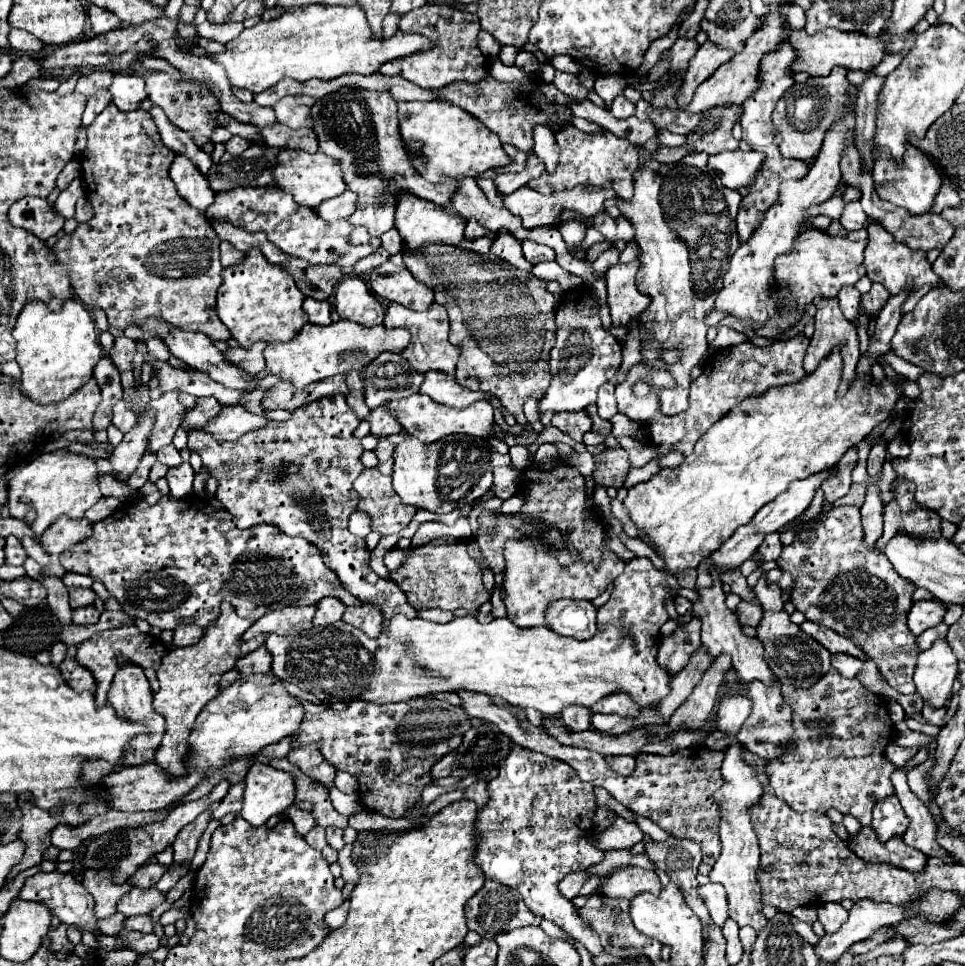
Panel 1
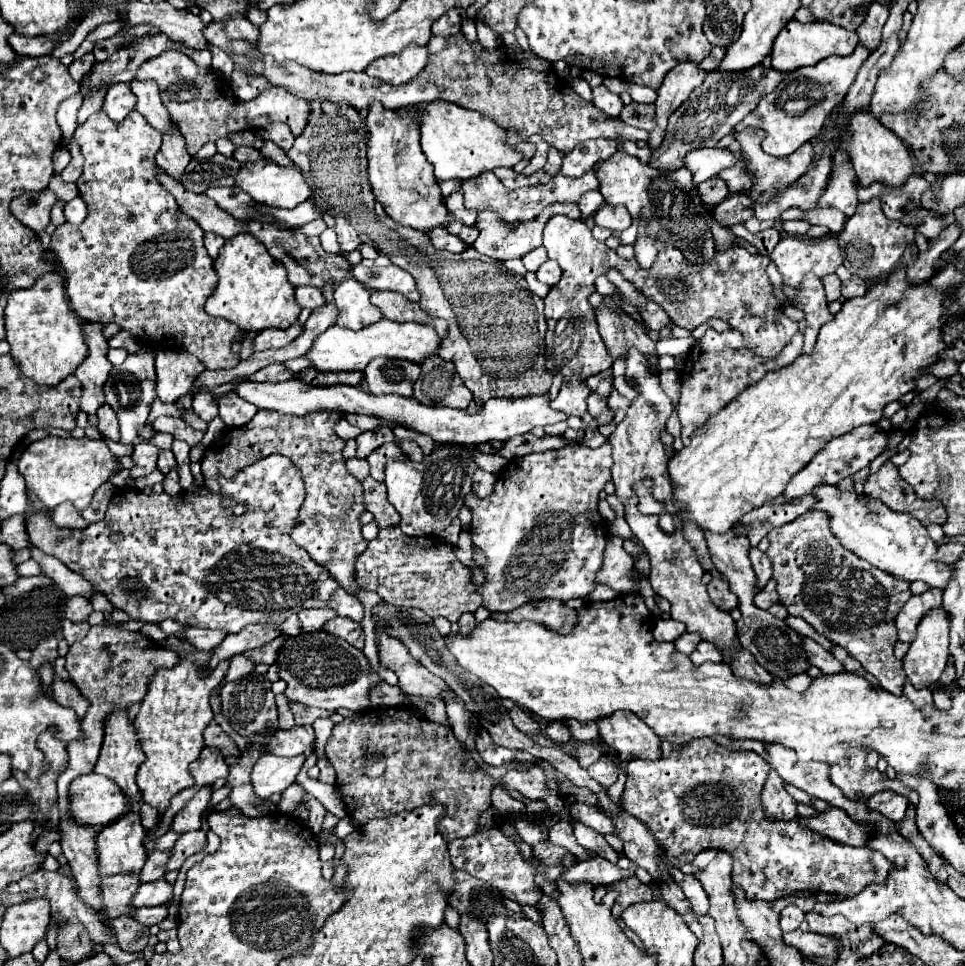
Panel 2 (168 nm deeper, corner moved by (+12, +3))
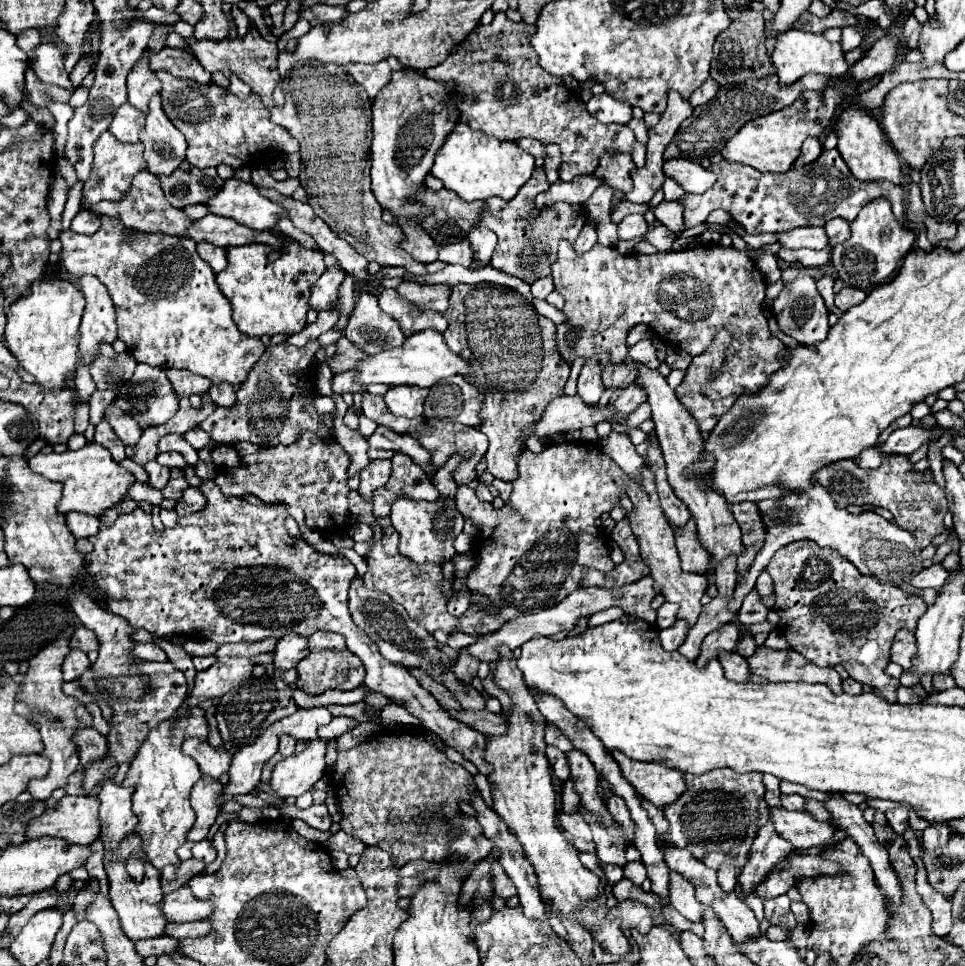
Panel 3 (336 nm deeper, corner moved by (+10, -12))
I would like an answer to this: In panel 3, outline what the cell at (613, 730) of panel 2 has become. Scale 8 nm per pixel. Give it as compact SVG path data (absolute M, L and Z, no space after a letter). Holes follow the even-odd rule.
M621 752L611 754L619 764L625 780L633 784L635 790L657 808L673 804L683 792L687 792L683 772L667 768L663 762L635 762Z

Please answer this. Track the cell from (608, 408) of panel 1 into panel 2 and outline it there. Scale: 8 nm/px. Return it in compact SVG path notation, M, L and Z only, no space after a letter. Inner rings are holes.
M603 371L599 375L593 375L587 379L587 387L591 389L591 393L599 395L601 399L605 399L611 391L611 371Z

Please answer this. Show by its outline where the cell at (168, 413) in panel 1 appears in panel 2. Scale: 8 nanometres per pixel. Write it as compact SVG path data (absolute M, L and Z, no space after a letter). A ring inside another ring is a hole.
M163 349L155 355L155 371L157 371L157 395L163 403L175 403L181 395L185 395L197 375L205 369L195 355L185 353L183 349Z

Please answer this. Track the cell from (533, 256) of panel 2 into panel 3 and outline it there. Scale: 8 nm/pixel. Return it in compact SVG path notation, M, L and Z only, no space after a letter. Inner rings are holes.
M549 276L549 278L543 278L543 280L537 280L537 282L531 286L531 294L533 294L535 298L541 298L541 300L545 300L553 290L555 290L555 288L553 288L553 278L551 278L551 276Z

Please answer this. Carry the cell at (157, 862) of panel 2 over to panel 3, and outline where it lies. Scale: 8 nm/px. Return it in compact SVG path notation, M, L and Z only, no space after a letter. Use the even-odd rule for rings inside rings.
M185 860L179 868L175 866L167 866L161 872L161 888L165 894L179 890L181 886L185 886L193 876L205 872L205 864L201 860Z

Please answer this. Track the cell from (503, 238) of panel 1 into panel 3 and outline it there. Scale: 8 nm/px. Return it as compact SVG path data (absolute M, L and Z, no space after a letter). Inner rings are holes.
M535 168L531 180L519 190L519 194L505 202L499 198L489 198L483 204L483 212L479 216L477 226L485 226L497 234L497 248L491 258L491 266L507 272L515 278L521 278L527 284L533 284L539 278L551 276L551 264L555 264L557 246L561 240L575 242L581 228L587 222L587 210L583 206L573 206L565 202L557 202L553 206L547 206L539 212L535 220L527 220L531 216L531 210L535 208L535 196L543 190L547 190L549 182L545 176L545 168Z

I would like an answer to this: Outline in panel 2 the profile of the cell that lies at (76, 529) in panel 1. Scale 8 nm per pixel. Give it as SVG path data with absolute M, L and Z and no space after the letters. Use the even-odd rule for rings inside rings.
M57 505L57 509L51 511L51 521L61 529L79 529L83 531L89 523L79 515L73 505Z

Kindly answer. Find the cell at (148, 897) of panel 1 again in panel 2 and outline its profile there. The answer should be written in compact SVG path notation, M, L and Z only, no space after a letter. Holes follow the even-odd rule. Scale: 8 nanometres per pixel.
M159 879L153 883L141 883L131 903L161 903L163 905L171 899L173 899L173 885L169 885L165 879Z

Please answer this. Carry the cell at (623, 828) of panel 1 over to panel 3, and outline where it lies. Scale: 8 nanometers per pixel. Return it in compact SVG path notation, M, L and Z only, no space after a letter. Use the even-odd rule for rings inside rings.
M559 812L559 826L561 830L569 832L575 838L583 838L583 840L591 840L591 828L587 828L585 820L579 814L565 814Z

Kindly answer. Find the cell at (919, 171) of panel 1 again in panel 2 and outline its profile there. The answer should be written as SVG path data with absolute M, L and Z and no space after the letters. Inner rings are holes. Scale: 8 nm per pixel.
M863 109L861 113L855 113L847 129L853 133L853 145L849 145L849 153L853 153L853 167L857 169L857 177L861 177L861 187L869 187L877 181L891 189L901 189L907 179L915 175L915 163L903 141L885 125L881 125L879 119L869 117L869 111Z

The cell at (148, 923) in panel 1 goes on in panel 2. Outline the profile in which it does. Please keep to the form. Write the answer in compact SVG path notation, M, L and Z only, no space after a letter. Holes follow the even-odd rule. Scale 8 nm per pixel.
M139 907L135 909L135 915L133 919L145 927L151 927L151 925L159 925L163 919L167 917L167 907Z

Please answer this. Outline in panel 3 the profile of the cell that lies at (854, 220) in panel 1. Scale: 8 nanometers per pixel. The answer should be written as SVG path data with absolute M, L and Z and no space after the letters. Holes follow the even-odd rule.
M795 228L789 232L779 232L777 242L789 250L799 250L799 248L823 250L827 248L827 234L823 228Z

